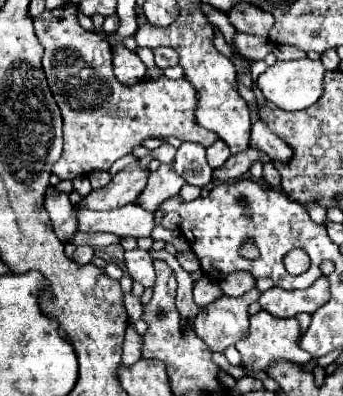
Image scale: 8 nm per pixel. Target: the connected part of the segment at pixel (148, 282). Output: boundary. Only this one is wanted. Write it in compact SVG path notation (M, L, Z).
M132 249L132 251L124 251L124 263L126 263L126 271L128 275L142 283L144 287L152 287L154 285L154 265L152 265L152 257L148 251L142 249Z

